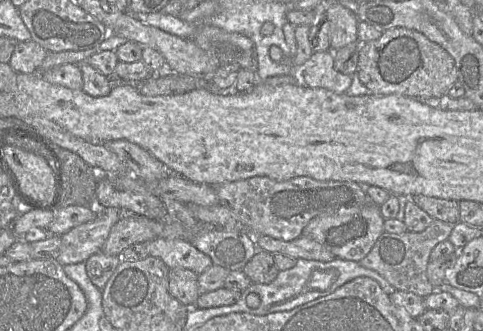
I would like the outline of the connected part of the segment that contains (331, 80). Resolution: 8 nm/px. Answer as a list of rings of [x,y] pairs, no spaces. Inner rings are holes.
[[[333,51],[314,52],[298,70],[300,82],[311,88],[325,88],[334,93],[345,93],[352,84],[352,77],[334,68]]]

